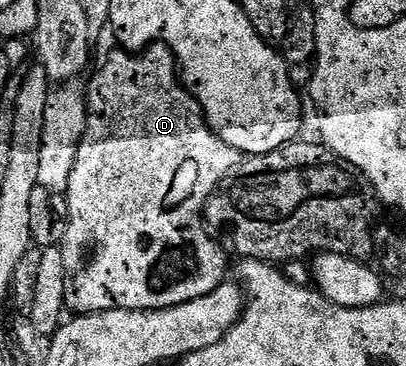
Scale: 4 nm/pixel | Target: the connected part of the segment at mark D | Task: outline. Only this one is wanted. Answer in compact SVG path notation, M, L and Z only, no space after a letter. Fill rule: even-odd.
M154 43L139 53L123 49L115 50L105 57L104 64L97 69L96 76L92 79L92 84L86 87L88 128L84 131L84 136L81 137L76 150L74 169L70 173L66 192L68 215L63 242L72 247L65 246L62 254L65 260L72 261L80 255L80 251L76 247L92 247L92 256L89 257L88 264L73 279L71 276L71 290L66 295L67 310L76 315L93 315L96 311L116 311L119 307L124 307L128 311L157 311L158 309L170 309L174 305L186 305L186 301L194 301L198 297L206 297L206 293L214 293L214 289L218 289L218 285L225 282L227 275L224 274L228 271L229 252L227 250L224 252L219 247L221 244L211 234L176 235L176 231L182 230L195 215L197 218L203 212L205 205L208 204L208 199L216 192L220 182L240 166L242 162L240 151L226 145L226 141L222 141L222 137L218 137L209 129L208 123L204 120L204 111L200 107L200 102L180 82L176 59L169 47L165 47L162 43Z

